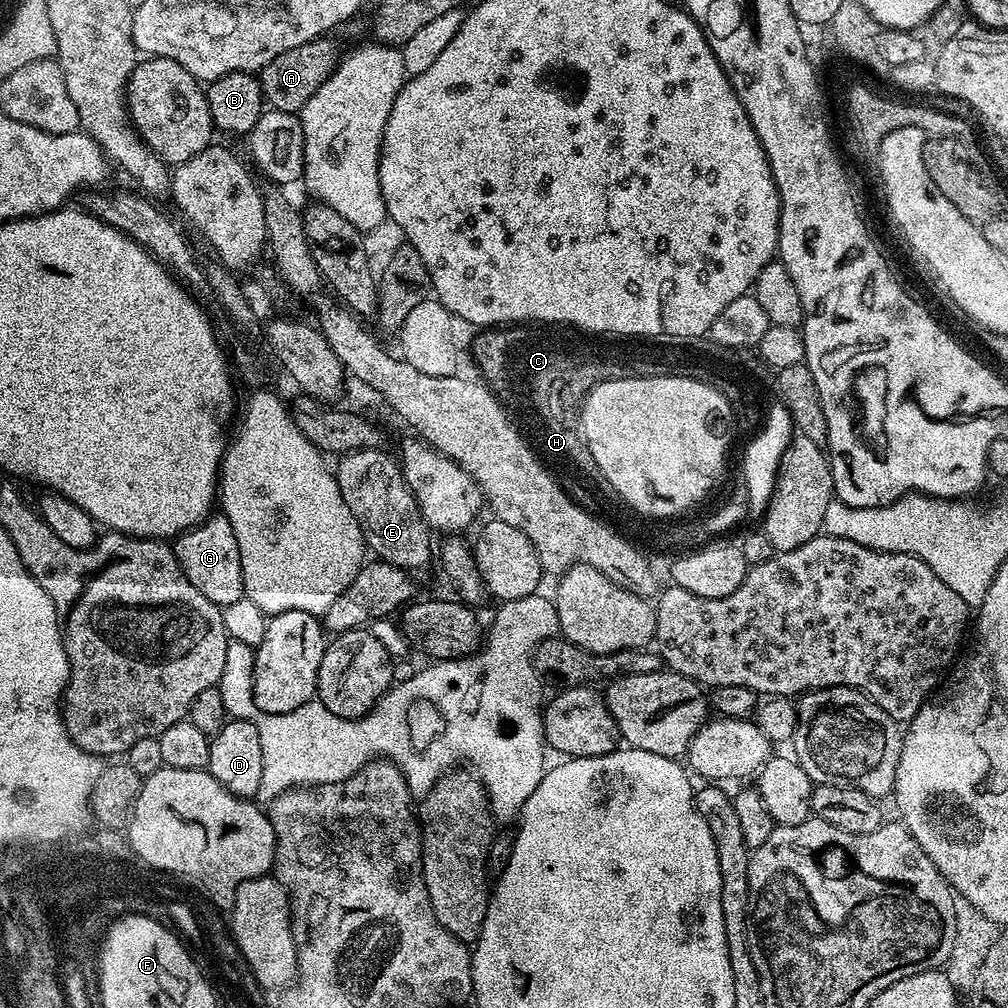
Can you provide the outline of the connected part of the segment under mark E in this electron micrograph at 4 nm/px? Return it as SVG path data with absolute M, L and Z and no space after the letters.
M364 448L347 452L334 470L343 500L350 506L363 531L364 542L375 557L408 571L424 567L434 554L431 531L421 516L420 507L405 482L403 469L383 449Z

